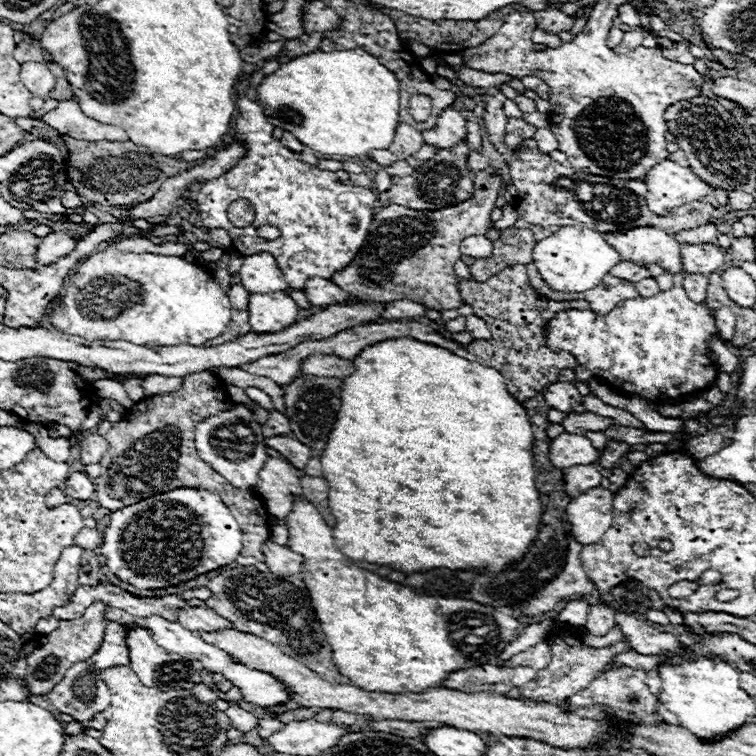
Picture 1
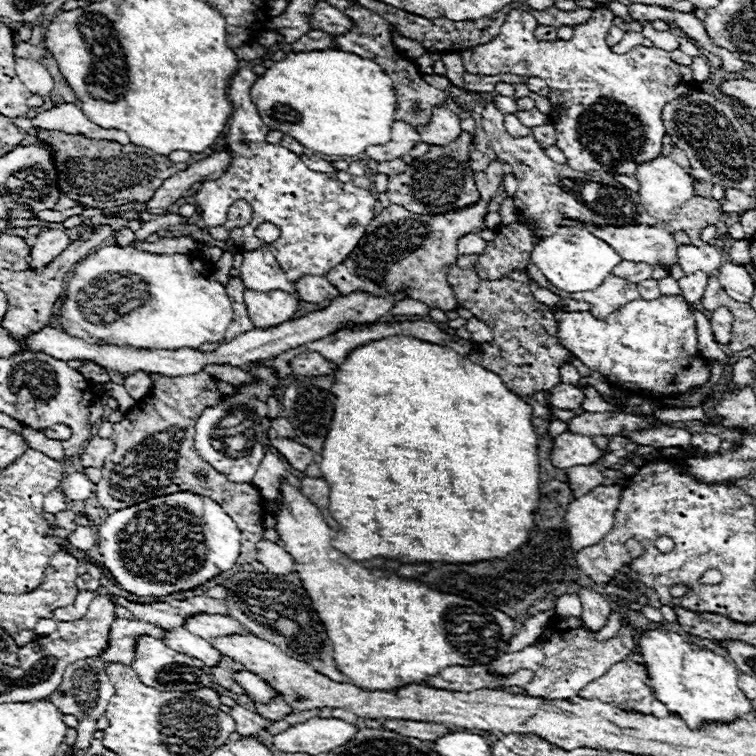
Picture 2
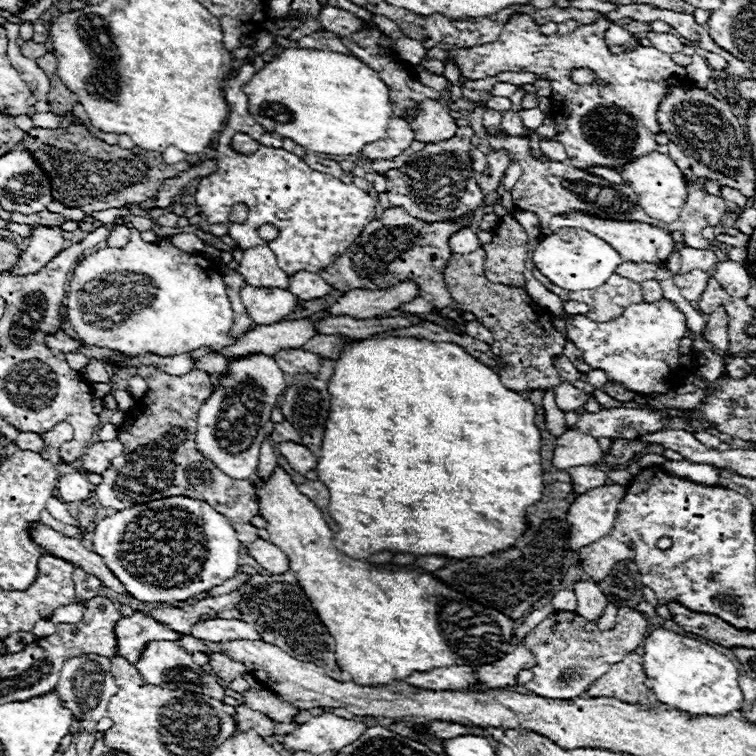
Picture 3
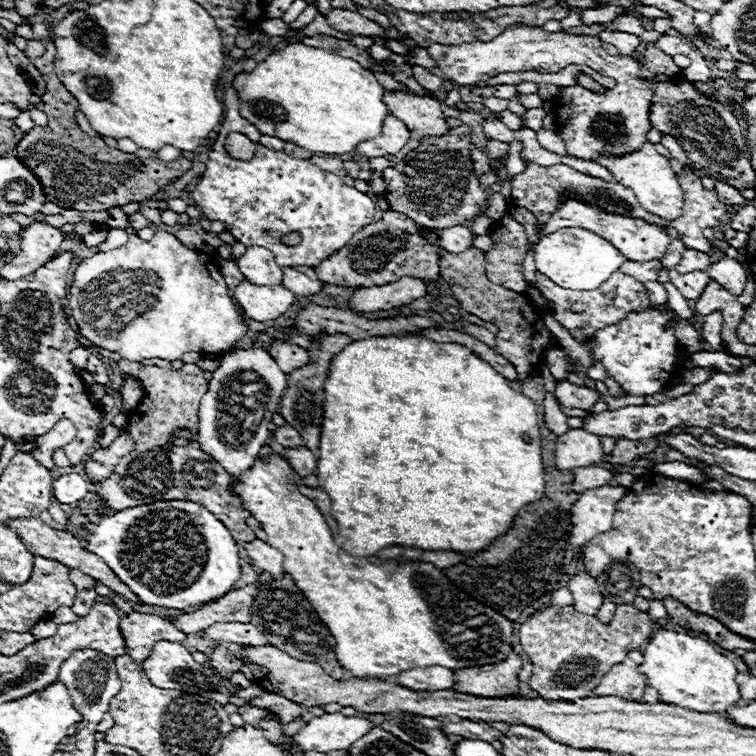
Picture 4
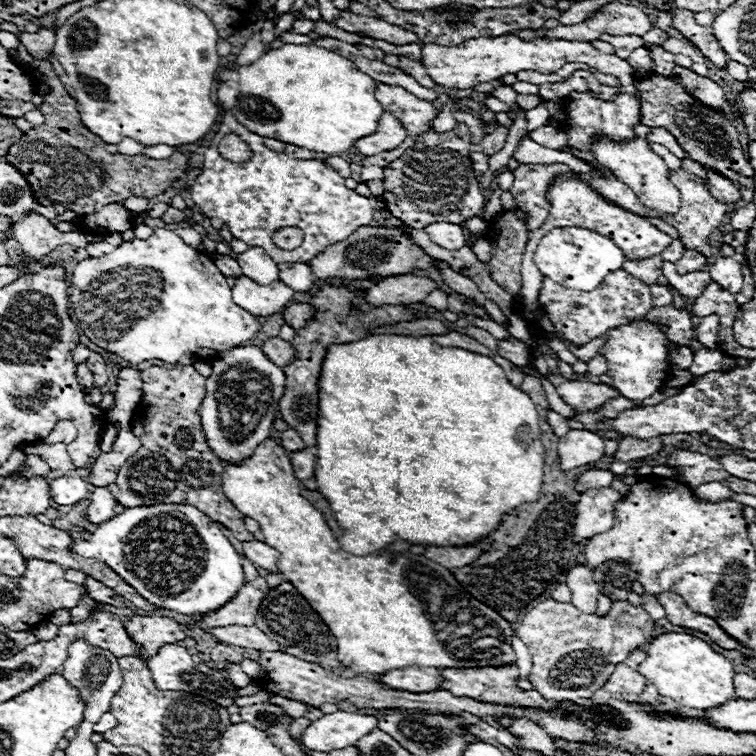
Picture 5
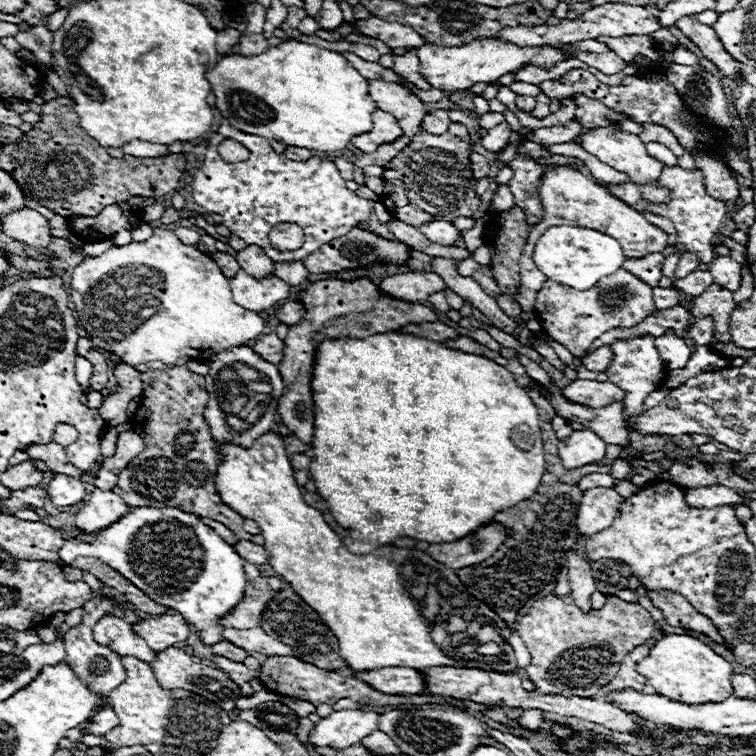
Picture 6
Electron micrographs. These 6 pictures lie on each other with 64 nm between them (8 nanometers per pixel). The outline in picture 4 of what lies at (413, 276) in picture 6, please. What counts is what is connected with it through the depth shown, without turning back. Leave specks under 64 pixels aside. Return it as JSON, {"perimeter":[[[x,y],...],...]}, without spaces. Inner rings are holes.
{"perimeter":[[[402,276],[396,282],[356,290],[350,298],[350,308],[360,314],[364,314],[364,312],[374,314],[380,310],[400,308],[418,298],[424,298],[426,294],[428,294],[428,284],[424,284],[424,280],[418,280],[412,276]]]}

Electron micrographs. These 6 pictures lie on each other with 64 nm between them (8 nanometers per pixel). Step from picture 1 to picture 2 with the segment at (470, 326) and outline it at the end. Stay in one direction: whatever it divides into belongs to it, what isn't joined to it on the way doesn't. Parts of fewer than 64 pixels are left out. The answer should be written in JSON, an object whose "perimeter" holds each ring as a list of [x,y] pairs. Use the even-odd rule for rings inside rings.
{"perimeter":[[[470,318],[470,320],[466,322],[466,330],[470,332],[472,340],[476,340],[476,342],[492,342],[492,332],[490,332],[490,328],[488,328],[484,322],[476,320],[476,318]]]}

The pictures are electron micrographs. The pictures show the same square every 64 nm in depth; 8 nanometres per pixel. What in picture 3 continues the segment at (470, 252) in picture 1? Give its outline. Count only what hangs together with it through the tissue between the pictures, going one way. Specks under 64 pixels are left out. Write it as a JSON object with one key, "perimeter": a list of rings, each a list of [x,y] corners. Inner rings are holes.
{"perimeter":[[[462,228],[450,236],[448,246],[454,254],[468,254],[468,252],[480,248],[480,242],[478,242],[478,236],[472,228]]]}

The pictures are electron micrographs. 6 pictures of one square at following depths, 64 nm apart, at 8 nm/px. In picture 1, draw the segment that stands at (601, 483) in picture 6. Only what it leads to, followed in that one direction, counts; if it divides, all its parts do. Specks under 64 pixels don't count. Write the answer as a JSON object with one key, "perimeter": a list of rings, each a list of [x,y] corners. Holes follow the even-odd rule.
{"perimeter":[[[594,464],[588,466],[572,466],[568,470],[564,470],[564,484],[566,484],[566,494],[572,496],[580,496],[584,494],[588,488],[600,486],[602,474],[598,472],[598,468]]]}

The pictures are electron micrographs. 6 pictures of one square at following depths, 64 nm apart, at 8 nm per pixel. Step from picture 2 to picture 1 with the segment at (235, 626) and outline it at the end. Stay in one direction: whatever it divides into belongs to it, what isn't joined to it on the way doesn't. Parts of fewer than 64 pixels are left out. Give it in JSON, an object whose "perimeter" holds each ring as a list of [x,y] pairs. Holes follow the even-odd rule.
{"perimeter":[[[186,608],[178,612],[178,622],[192,632],[218,632],[226,628],[234,628],[230,620],[218,616],[208,608]]]}

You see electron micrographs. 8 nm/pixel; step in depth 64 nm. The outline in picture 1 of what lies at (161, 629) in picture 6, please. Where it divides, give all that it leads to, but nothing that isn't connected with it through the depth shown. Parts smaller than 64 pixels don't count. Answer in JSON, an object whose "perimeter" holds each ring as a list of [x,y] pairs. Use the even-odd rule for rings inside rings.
{"perimeter":[[[110,622],[100,652],[96,652],[96,656],[92,656],[92,660],[88,662],[96,664],[96,668],[100,670],[106,670],[108,666],[128,666],[130,654],[126,646],[126,626]]]}

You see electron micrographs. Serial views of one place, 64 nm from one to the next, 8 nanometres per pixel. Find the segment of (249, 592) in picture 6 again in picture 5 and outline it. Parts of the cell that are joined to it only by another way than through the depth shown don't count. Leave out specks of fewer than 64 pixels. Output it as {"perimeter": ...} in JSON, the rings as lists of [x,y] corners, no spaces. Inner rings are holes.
{"perimeter":[[[262,576],[256,580],[244,584],[240,592],[236,594],[236,600],[230,600],[226,608],[220,608],[208,616],[202,618],[206,628],[218,628],[218,626],[254,626],[256,612],[268,594],[268,584]]]}

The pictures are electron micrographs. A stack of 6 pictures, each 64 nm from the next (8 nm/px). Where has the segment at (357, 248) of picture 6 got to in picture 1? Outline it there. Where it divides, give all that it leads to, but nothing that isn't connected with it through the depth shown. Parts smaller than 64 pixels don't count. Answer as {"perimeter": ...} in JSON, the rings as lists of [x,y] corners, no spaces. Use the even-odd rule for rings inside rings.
{"perimeter":[[[488,166],[474,178],[476,196],[456,208],[420,212],[398,204],[386,206],[374,214],[368,236],[354,260],[336,272],[332,282],[340,284],[348,294],[368,302],[414,300],[434,310],[460,308],[462,300],[454,274],[454,264],[460,260],[460,242],[474,234],[486,234],[492,228],[490,212],[494,210],[502,182],[500,170]]]}

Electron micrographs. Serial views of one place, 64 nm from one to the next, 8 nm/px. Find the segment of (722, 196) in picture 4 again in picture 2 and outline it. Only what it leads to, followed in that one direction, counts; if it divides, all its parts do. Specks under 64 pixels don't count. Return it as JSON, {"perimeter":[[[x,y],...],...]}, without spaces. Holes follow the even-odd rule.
{"perimeter":[[[726,188],[726,196],[724,196],[724,212],[746,212],[754,208],[754,200],[750,196],[746,196],[744,192],[736,190],[736,188]]]}

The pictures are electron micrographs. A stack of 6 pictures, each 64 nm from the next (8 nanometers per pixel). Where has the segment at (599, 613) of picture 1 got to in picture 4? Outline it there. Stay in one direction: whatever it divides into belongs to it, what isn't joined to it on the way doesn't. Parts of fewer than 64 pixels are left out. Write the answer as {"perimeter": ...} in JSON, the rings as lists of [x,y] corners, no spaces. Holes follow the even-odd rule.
{"perimeter":[[[578,572],[568,580],[568,588],[574,596],[574,608],[588,616],[596,614],[602,606],[602,594],[596,580],[588,572]]]}

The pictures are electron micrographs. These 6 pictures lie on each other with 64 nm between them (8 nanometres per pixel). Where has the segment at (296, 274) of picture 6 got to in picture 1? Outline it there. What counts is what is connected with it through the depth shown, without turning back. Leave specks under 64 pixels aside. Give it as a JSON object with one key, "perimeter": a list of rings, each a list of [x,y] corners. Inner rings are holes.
{"perimeter":[[[310,278],[304,284],[304,290],[302,292],[306,294],[308,302],[314,304],[314,306],[332,306],[332,304],[338,304],[338,302],[354,300],[340,286],[332,284],[330,280],[324,280],[324,278]]]}

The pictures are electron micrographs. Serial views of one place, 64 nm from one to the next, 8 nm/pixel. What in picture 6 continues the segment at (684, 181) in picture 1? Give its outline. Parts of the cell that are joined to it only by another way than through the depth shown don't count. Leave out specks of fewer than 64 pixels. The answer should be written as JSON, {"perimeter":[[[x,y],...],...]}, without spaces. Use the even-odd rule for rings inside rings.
{"perimeter":[[[592,128],[584,136],[580,136],[580,146],[586,152],[590,152],[592,156],[596,156],[600,162],[610,164],[612,168],[616,168],[616,170],[632,176],[632,182],[640,184],[640,190],[644,192],[646,200],[650,200],[650,202],[668,202],[670,200],[670,192],[668,190],[652,186],[652,182],[662,172],[662,162],[658,162],[658,160],[654,160],[654,158],[648,156],[644,142],[640,142],[640,138],[636,134],[614,130],[614,128]]]}

